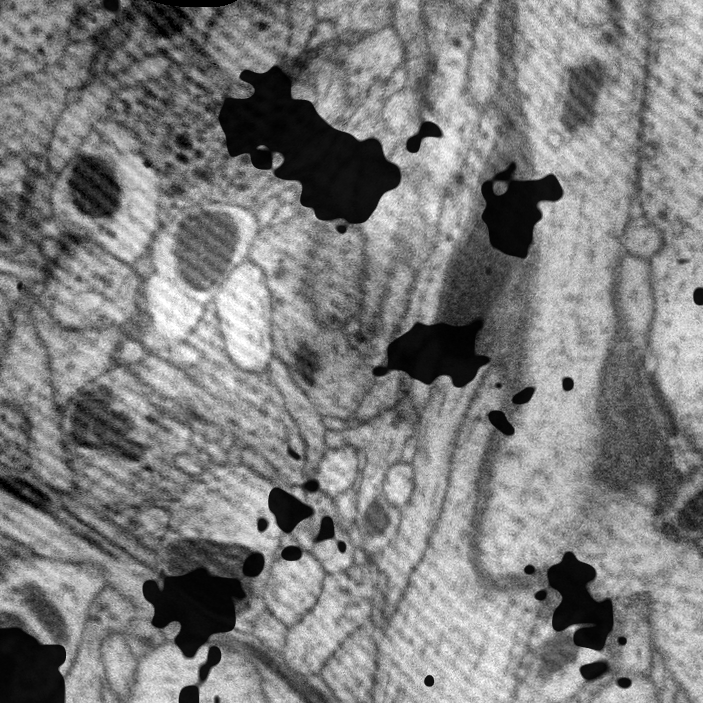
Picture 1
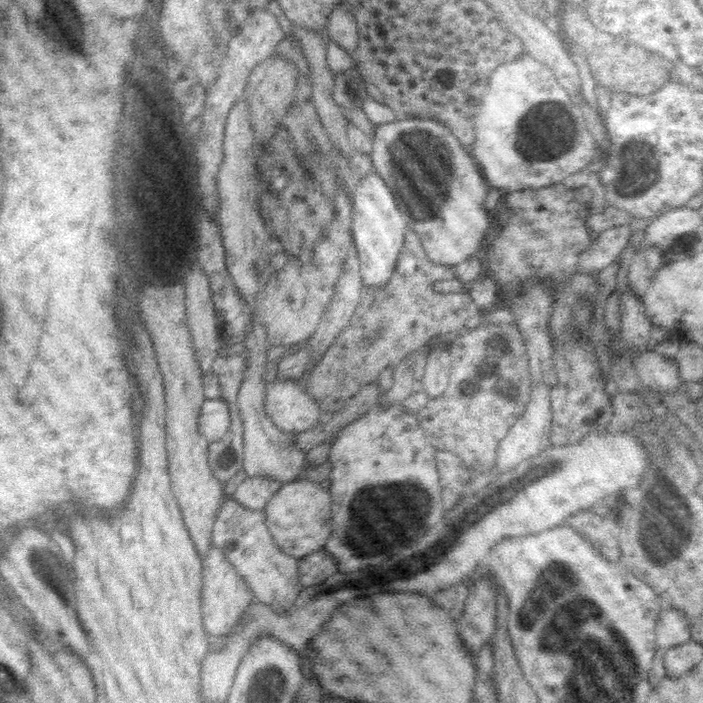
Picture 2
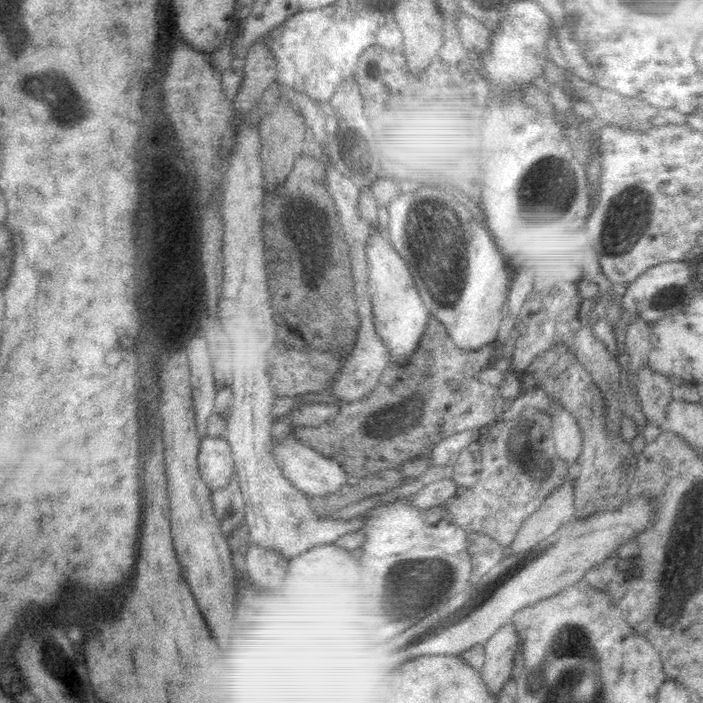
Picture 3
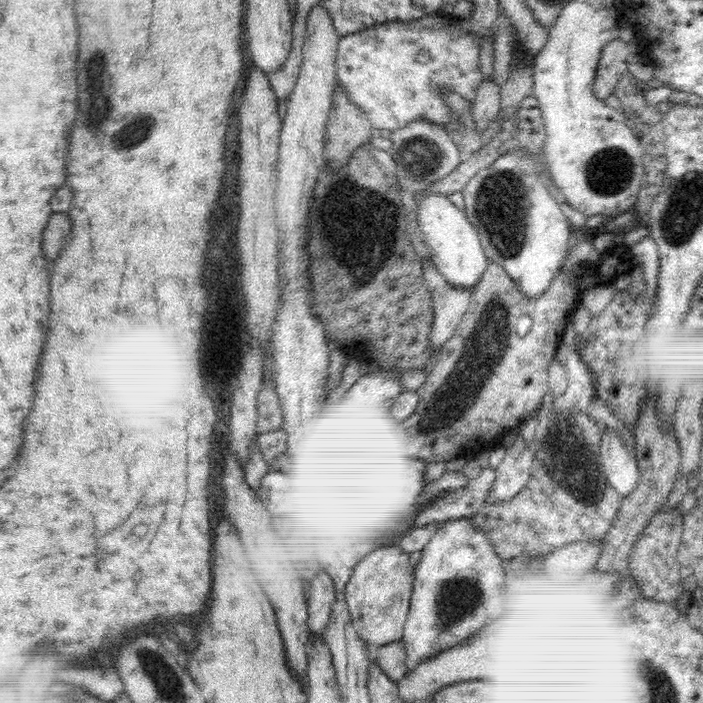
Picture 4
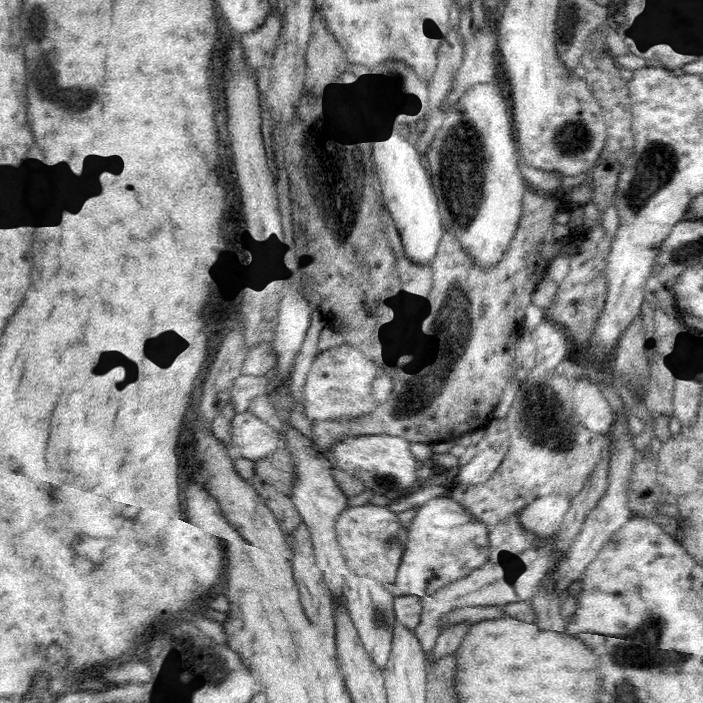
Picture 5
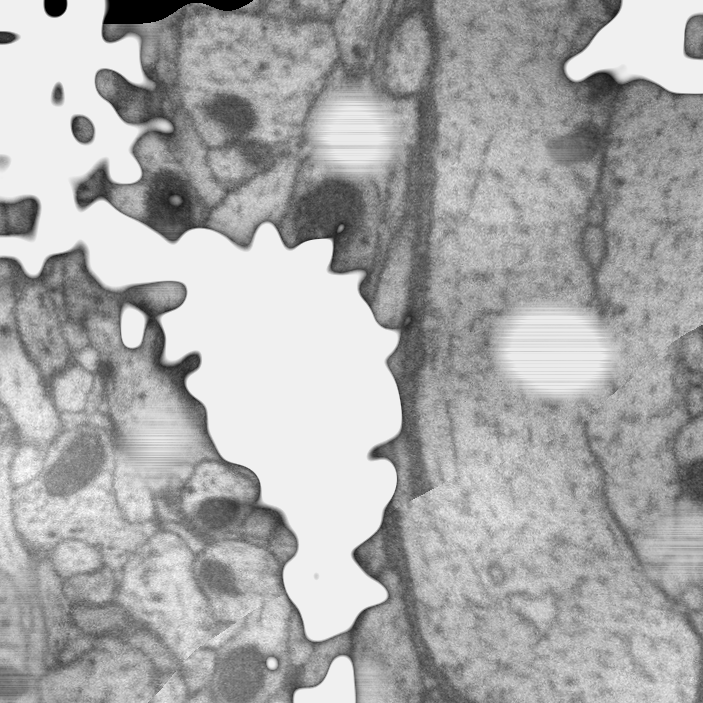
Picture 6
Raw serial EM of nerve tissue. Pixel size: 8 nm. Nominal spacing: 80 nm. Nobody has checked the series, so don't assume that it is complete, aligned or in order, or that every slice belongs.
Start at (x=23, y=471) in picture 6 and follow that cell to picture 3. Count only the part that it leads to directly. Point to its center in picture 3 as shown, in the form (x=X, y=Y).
(x=567, y=439)

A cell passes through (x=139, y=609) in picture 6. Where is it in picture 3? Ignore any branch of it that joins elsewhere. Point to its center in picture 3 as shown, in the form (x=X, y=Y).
(x=418, y=565)

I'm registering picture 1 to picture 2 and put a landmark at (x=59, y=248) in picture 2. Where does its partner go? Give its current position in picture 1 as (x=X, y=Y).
(x=560, y=337)

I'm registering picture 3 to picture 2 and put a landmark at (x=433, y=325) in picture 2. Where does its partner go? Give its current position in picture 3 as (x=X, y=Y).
(x=463, y=415)

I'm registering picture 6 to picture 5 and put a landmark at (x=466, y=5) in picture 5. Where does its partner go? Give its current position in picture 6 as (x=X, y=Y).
(x=162, y=60)

